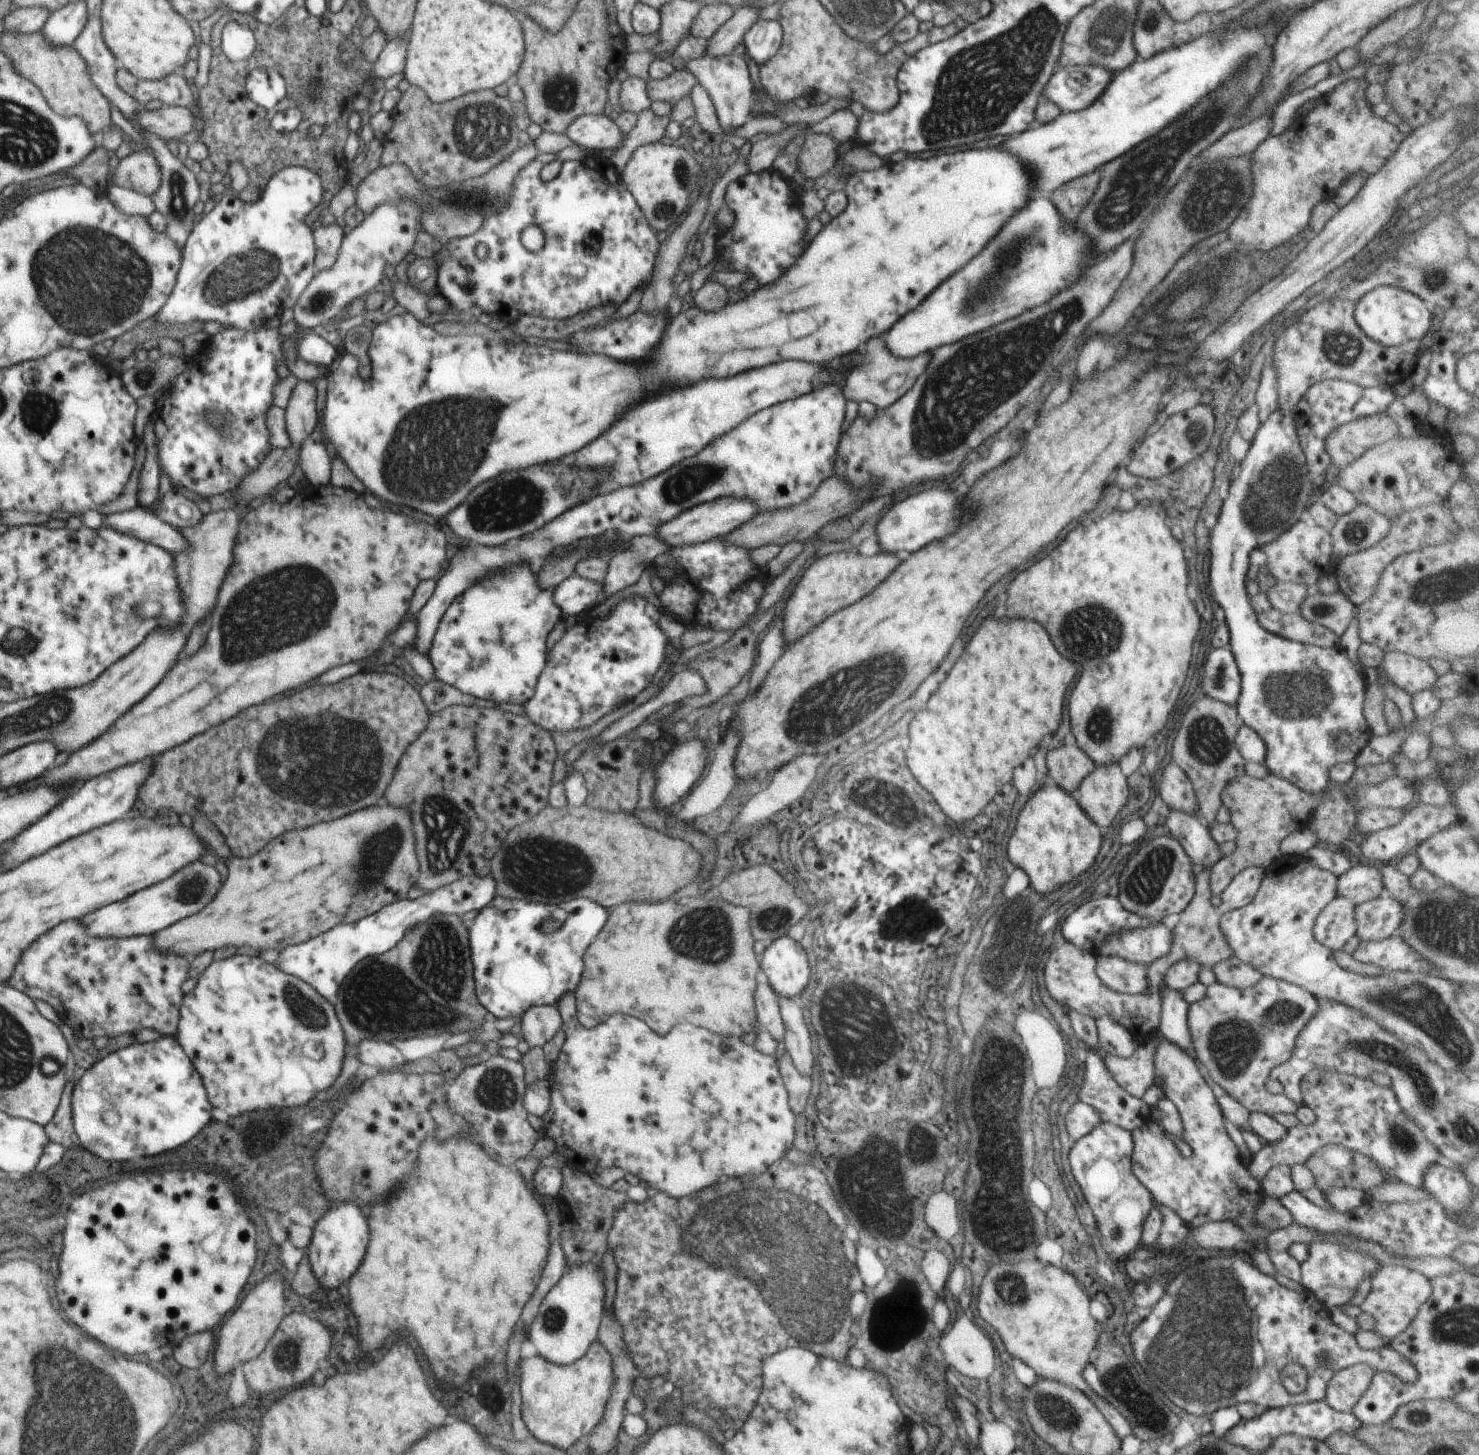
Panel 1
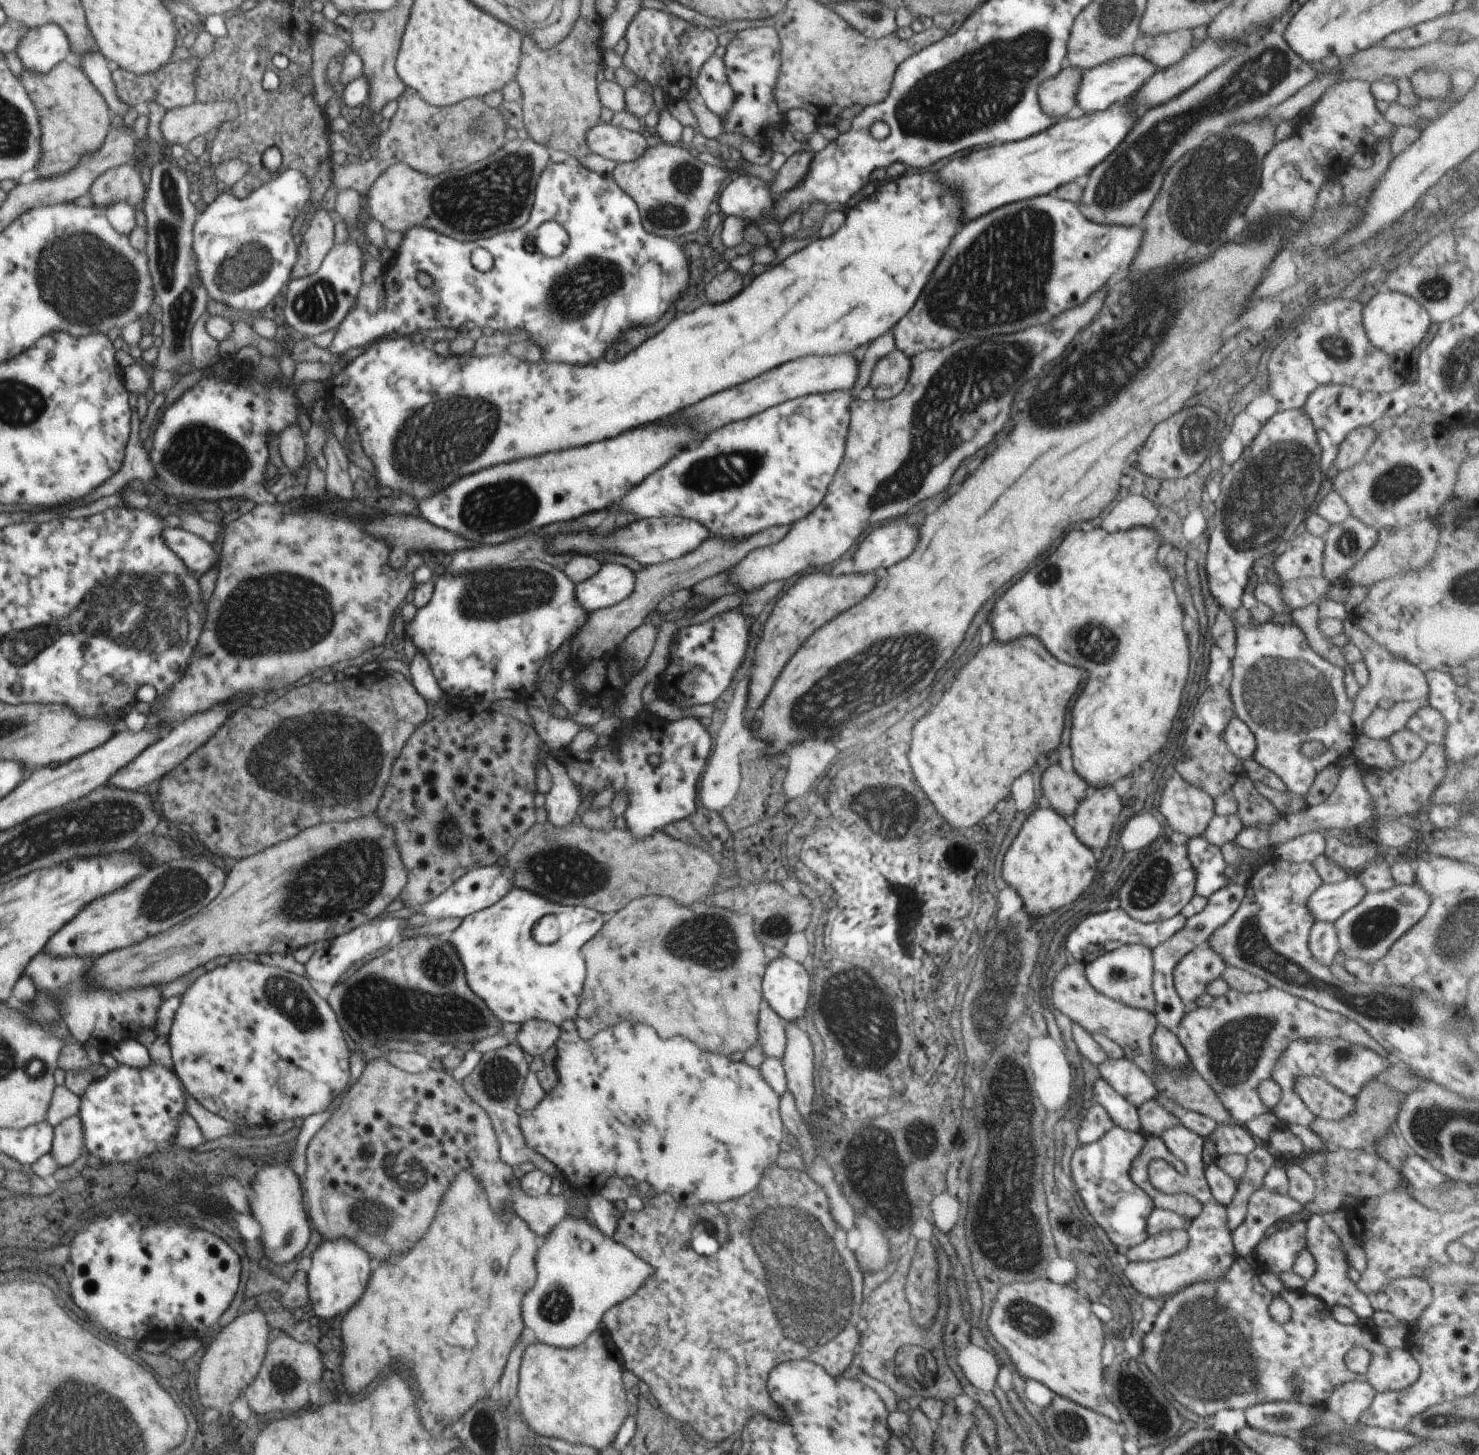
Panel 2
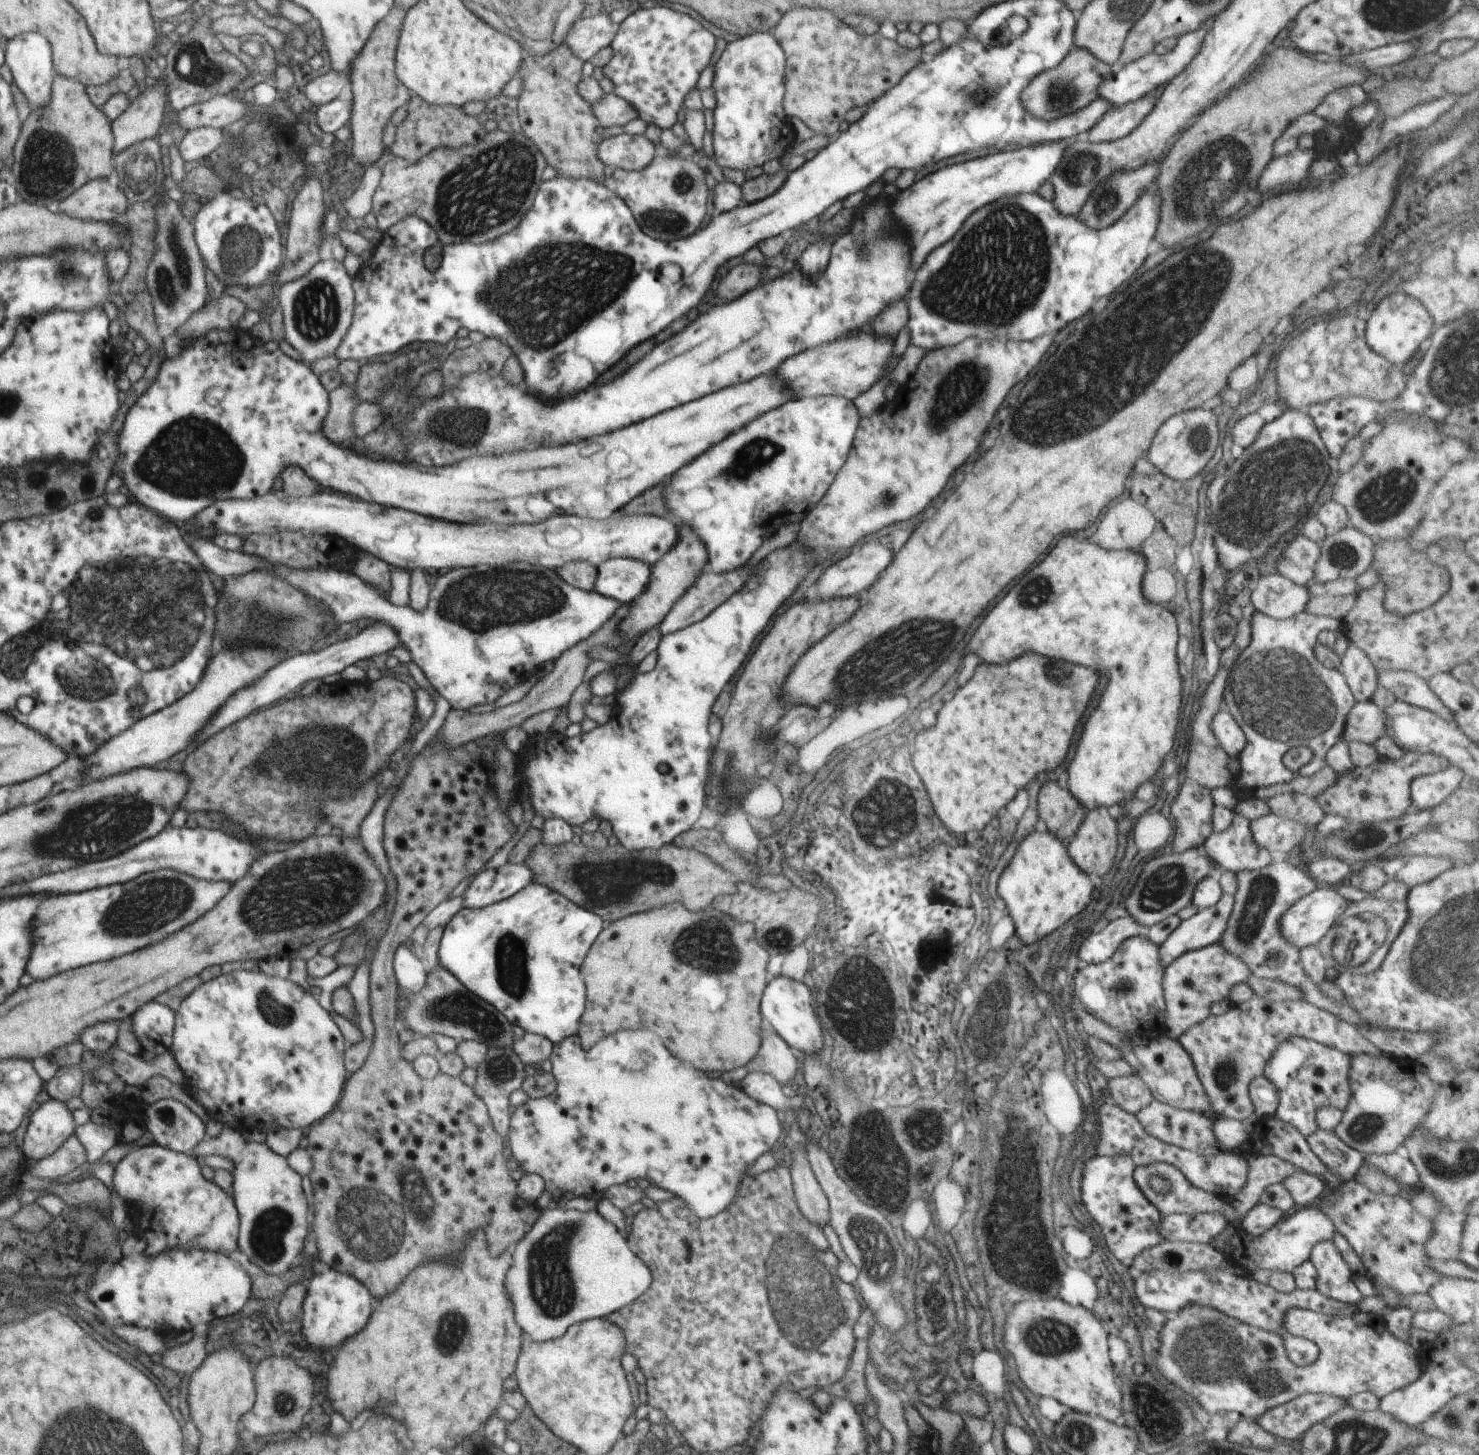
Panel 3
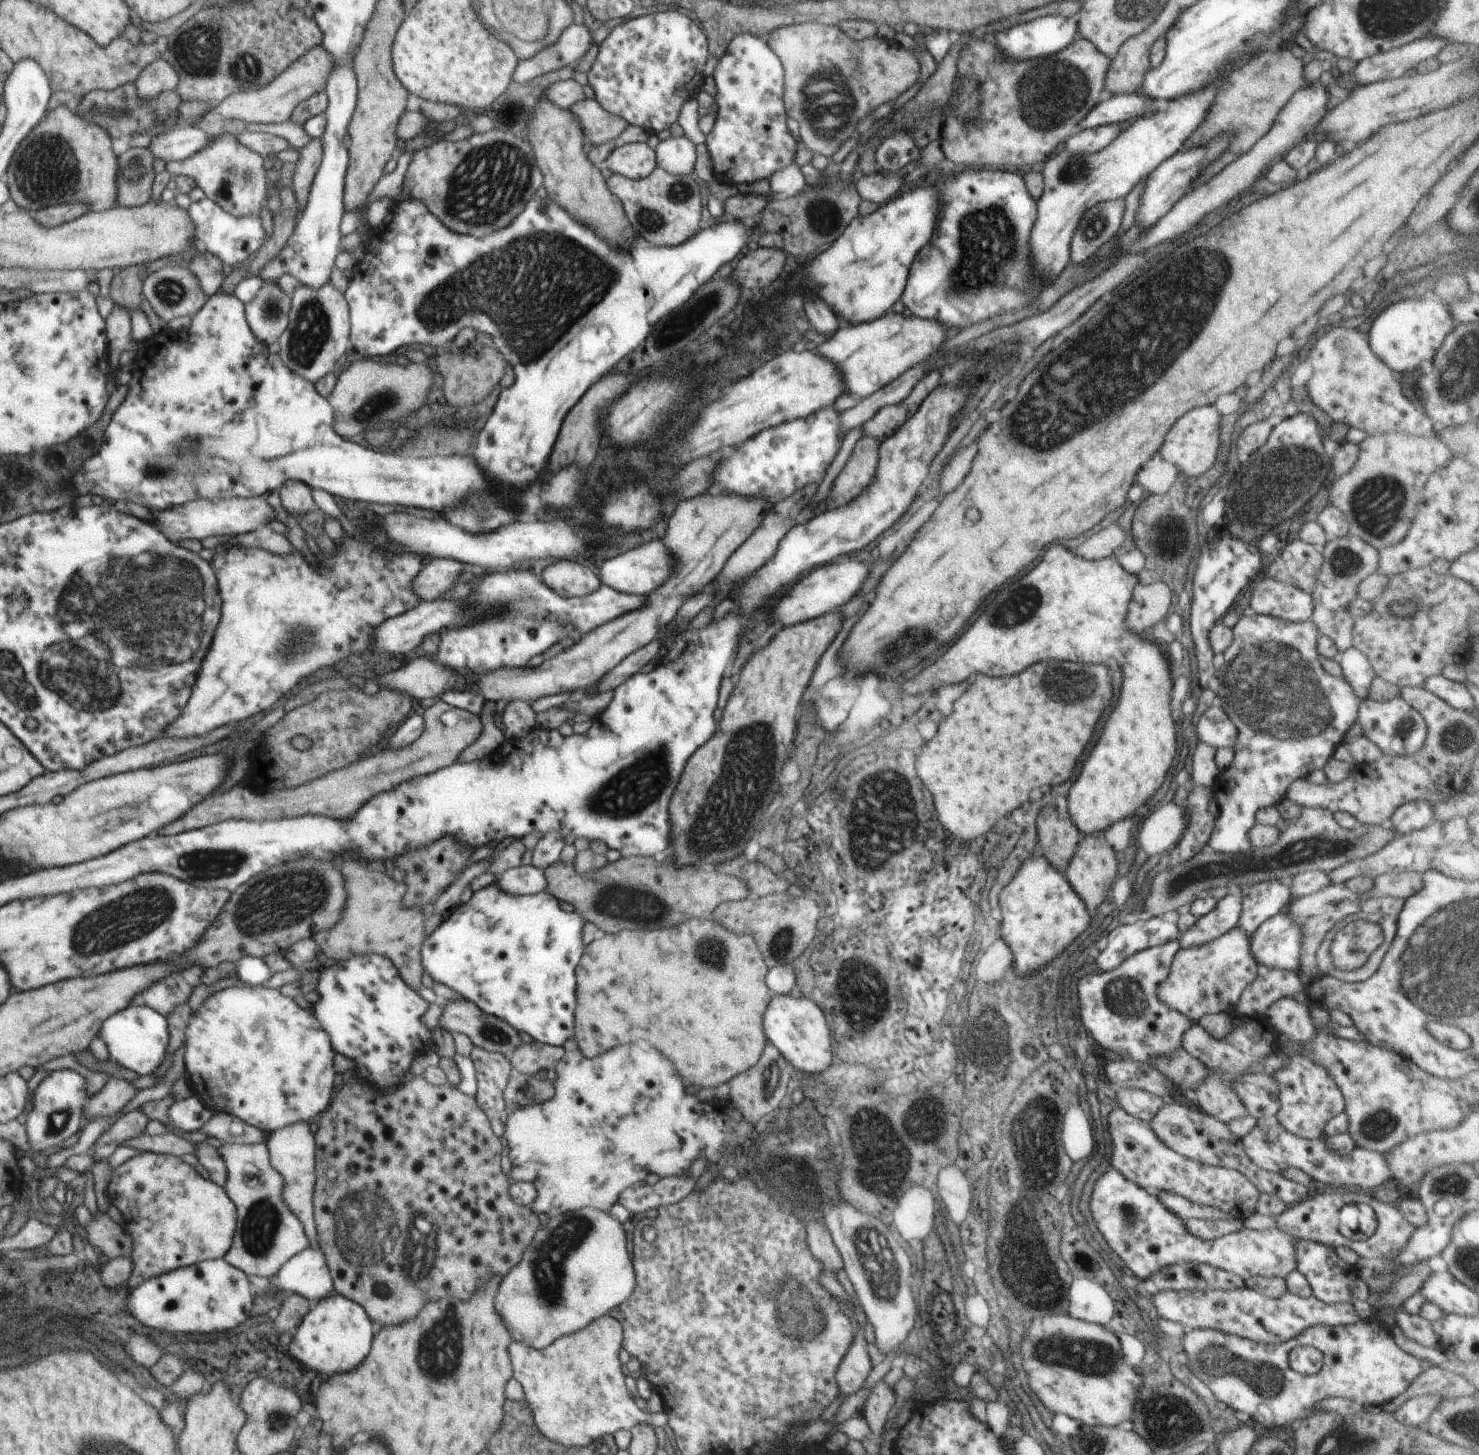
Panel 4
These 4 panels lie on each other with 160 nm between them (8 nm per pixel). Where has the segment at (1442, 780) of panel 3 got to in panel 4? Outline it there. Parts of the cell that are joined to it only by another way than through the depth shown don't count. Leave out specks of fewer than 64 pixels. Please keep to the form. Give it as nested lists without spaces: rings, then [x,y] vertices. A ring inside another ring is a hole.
[[[1416,802],[1402,805],[1389,818],[1388,828],[1395,830],[1396,836],[1424,830],[1433,821],[1433,808],[1430,802]]]

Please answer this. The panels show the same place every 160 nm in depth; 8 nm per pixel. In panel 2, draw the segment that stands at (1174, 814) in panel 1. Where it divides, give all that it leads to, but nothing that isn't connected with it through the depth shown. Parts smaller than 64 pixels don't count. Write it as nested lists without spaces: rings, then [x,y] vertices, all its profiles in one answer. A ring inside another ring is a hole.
[[[1204,836],[1190,837],[1187,851],[1196,875],[1195,894],[1208,898],[1228,884],[1228,866],[1223,859],[1220,847],[1210,844]]]

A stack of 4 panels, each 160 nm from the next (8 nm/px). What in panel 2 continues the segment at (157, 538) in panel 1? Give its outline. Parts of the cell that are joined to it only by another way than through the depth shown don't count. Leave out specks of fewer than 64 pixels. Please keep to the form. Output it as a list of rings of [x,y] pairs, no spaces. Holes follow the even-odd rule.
[[[166,524],[162,536],[190,570],[195,570],[203,575],[210,568],[217,566],[218,554],[209,542],[197,534],[187,531],[182,526],[171,528]]]

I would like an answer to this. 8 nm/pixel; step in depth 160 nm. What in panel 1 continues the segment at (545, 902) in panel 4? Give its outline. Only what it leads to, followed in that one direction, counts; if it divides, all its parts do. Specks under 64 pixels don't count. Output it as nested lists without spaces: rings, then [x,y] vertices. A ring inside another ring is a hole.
[[[504,896],[494,898],[467,928],[478,1002],[498,1019],[521,1018],[529,1008],[558,1004],[564,995],[578,988],[586,949],[608,915],[606,908],[589,898],[576,897],[558,906]],[[556,907],[568,911],[568,917],[556,932],[542,933],[539,924]]]

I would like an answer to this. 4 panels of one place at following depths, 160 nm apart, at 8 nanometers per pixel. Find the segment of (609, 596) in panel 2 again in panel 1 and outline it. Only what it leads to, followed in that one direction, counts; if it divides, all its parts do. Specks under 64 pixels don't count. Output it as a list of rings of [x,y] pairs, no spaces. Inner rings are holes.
[[[574,573],[555,586],[553,599],[566,618],[602,604],[607,599],[607,594],[604,582],[586,580]]]

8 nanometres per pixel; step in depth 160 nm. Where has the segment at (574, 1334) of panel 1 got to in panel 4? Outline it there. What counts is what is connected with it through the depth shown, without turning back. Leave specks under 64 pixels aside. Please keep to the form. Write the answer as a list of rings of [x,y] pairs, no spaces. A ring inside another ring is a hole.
[[[584,1207],[583,1209],[568,1211],[548,1219],[548,1223],[537,1230],[530,1246],[524,1251],[522,1260],[501,1280],[495,1296],[495,1311],[506,1325],[512,1340],[520,1342],[524,1346],[540,1350],[550,1346],[556,1339],[564,1335],[582,1330],[594,1319],[600,1318],[602,1315],[608,1315],[614,1307],[621,1305],[633,1293],[634,1287],[637,1285],[633,1260],[630,1260],[628,1242],[624,1231],[623,1224],[616,1217],[595,1208]]]

